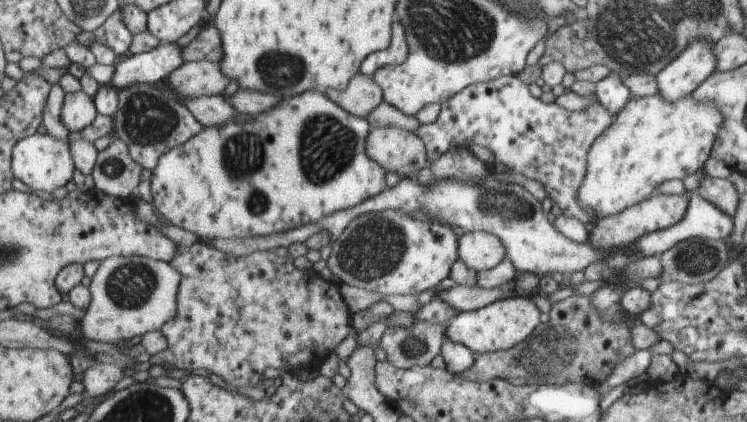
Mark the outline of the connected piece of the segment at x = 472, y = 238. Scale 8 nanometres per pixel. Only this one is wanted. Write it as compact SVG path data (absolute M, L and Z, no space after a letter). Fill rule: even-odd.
M470 231L460 237L459 267L486 271L500 265L506 257L507 248L494 233Z

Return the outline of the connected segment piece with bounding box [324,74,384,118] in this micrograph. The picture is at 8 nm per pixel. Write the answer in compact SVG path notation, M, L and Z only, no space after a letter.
M365 74L353 77L346 90L329 89L324 92L337 102L338 106L362 118L372 113L384 100L381 86L373 77Z

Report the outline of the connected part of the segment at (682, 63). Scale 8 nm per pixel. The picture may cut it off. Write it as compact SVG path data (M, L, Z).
M694 39L668 66L657 75L659 92L667 101L691 95L717 67L712 41Z

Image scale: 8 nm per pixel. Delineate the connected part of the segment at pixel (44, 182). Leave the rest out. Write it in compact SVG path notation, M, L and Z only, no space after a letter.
M49 132L26 137L18 144L13 160L13 169L17 178L31 188L31 191L45 190L56 192L62 186L68 186L76 174L77 162L73 153L73 144L66 139L57 139Z

